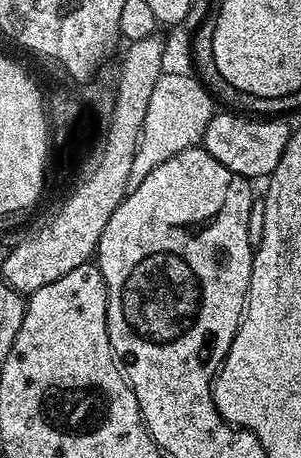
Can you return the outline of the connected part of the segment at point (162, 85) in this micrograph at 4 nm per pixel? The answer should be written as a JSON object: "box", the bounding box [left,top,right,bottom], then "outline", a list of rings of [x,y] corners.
{"box":[130,74,215,189],"outline":[[[162,74],[158,78],[147,105],[141,138],[131,165],[130,189],[137,188],[139,182],[143,182],[143,178],[147,178],[155,166],[167,162],[167,158],[202,143],[209,119],[215,114],[215,107],[210,93],[202,85],[201,89],[194,80],[192,75],[184,77],[176,74]]]}

